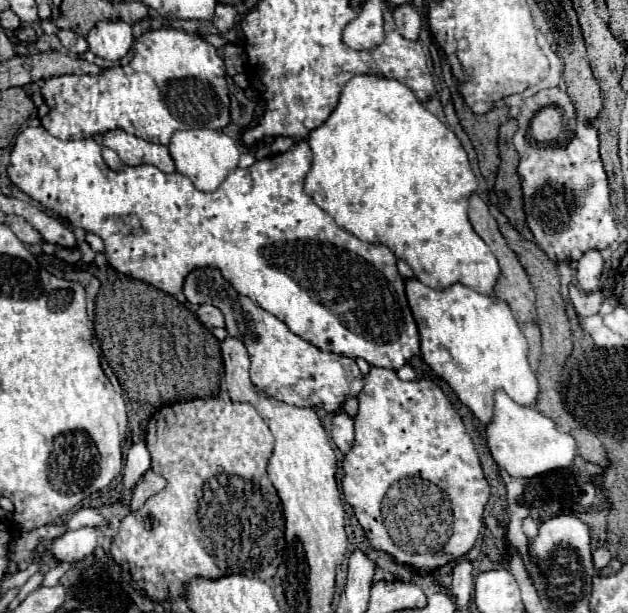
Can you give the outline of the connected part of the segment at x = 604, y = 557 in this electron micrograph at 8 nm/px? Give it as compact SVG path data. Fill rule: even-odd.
M605 547L595 549L595 551L593 551L593 561L595 561L595 567L597 567L597 569L607 567L607 563L611 561L611 553L609 553L609 549L605 549Z

